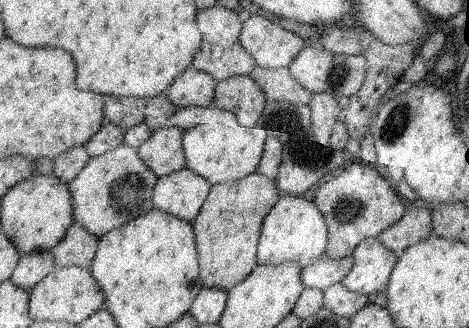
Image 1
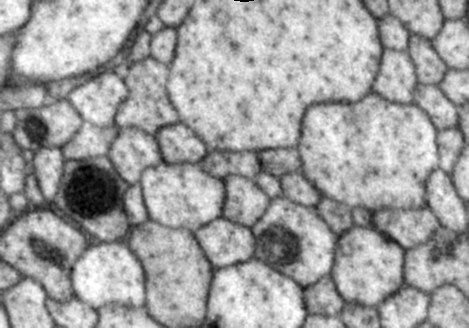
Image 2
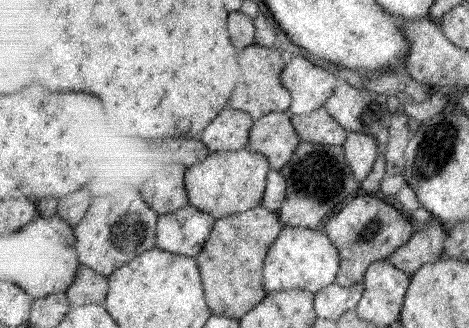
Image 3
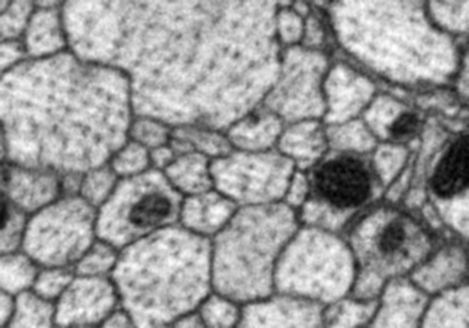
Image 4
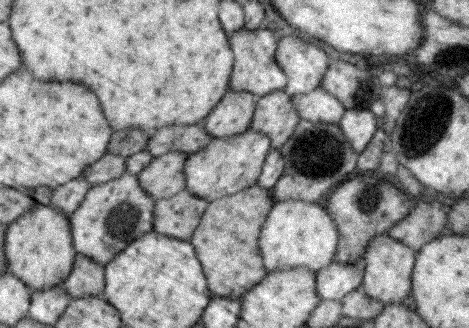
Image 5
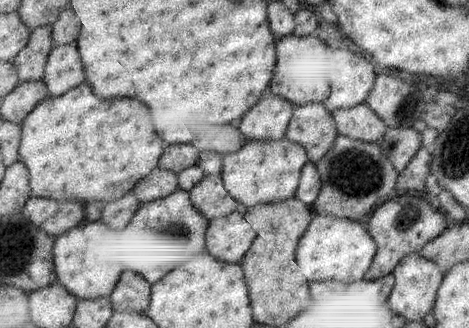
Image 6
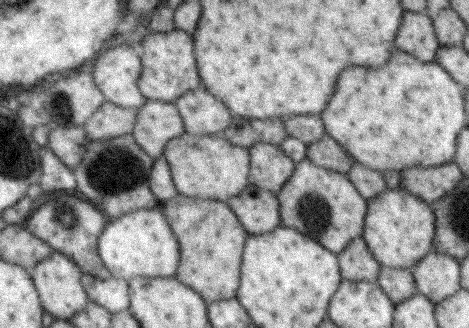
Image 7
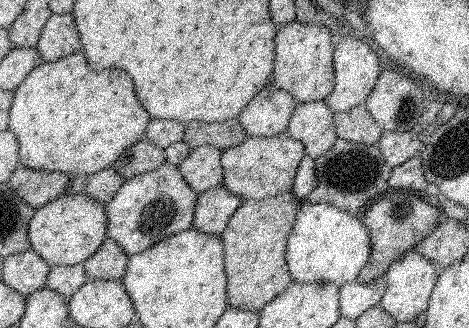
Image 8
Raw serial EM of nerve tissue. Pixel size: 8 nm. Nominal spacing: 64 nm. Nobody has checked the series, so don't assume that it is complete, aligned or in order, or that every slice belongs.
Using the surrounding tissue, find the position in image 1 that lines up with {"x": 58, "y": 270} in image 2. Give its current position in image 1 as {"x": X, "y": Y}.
{"x": 343, "y": 228}

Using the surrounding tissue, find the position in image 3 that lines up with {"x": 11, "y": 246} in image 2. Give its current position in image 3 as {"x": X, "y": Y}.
{"x": 397, "y": 230}

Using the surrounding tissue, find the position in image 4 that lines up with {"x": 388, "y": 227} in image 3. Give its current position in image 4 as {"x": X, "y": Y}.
{"x": 407, "y": 241}

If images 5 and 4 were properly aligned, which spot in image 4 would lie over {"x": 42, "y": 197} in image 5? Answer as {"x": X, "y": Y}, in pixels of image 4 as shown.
{"x": 70, "y": 185}

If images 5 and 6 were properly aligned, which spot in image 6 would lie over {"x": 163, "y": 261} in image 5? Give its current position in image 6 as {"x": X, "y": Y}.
{"x": 208, "y": 285}

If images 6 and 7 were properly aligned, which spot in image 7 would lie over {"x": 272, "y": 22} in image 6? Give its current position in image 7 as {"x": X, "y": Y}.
{"x": 195, "y": 18}

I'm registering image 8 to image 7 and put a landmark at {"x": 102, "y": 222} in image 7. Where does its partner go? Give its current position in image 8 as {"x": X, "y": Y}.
{"x": 362, "y": 218}

